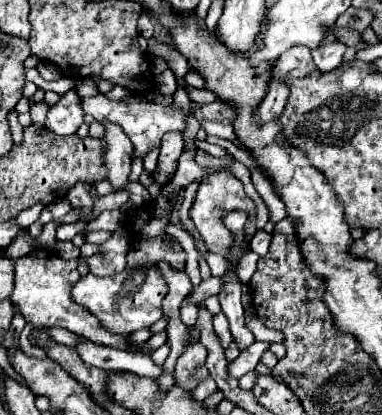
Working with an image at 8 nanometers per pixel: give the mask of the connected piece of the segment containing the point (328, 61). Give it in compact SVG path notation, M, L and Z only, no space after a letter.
M327 36L327 40L323 40L321 48L315 48L315 52L311 52L311 54L313 54L315 66L321 72L329 72L341 64L341 58L345 54L345 46L339 44L335 40L335 36Z

